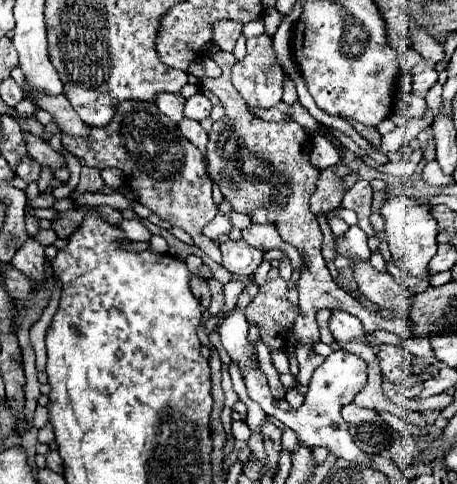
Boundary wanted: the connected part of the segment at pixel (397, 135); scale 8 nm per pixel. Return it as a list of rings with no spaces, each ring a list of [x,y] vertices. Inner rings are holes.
[[[396,127],[392,132],[384,135],[382,137],[381,147],[378,148],[378,151],[387,154],[389,152],[396,152],[402,146],[405,138],[402,131],[400,131],[400,127]]]

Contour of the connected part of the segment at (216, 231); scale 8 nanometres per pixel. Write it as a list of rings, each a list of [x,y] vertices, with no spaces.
[[[218,214],[204,230],[202,230],[202,234],[204,236],[208,236],[208,238],[212,238],[212,240],[216,240],[220,234],[228,234],[228,230],[232,228],[232,224],[230,224],[230,216],[226,214],[226,216],[222,216],[222,214]]]

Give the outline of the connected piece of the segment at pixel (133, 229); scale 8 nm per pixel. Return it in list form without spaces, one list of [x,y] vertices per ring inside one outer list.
[[[122,218],[118,226],[126,234],[126,238],[130,238],[130,240],[142,240],[142,242],[146,242],[152,236],[148,232],[148,228],[140,220],[126,220],[126,218]]]

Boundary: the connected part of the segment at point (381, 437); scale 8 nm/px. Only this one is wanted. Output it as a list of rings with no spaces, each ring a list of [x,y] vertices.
[[[348,404],[342,410],[342,418],[346,420],[356,446],[368,454],[380,454],[394,440],[394,430],[374,410]]]

